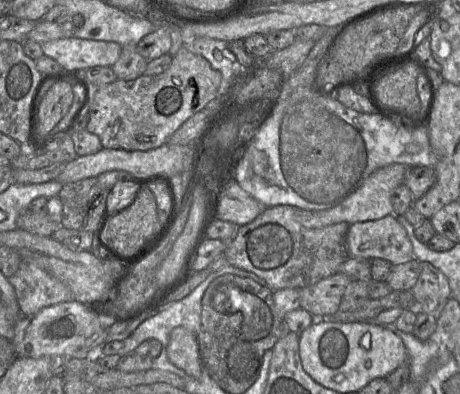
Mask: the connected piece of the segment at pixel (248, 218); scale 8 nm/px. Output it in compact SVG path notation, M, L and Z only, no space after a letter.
M233 179L221 193L217 219L242 226L252 222L265 208Z

